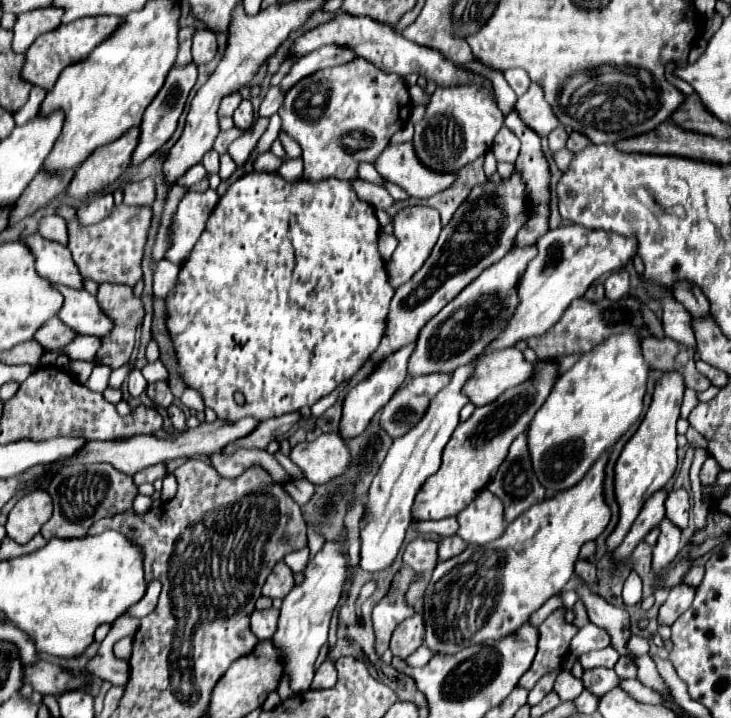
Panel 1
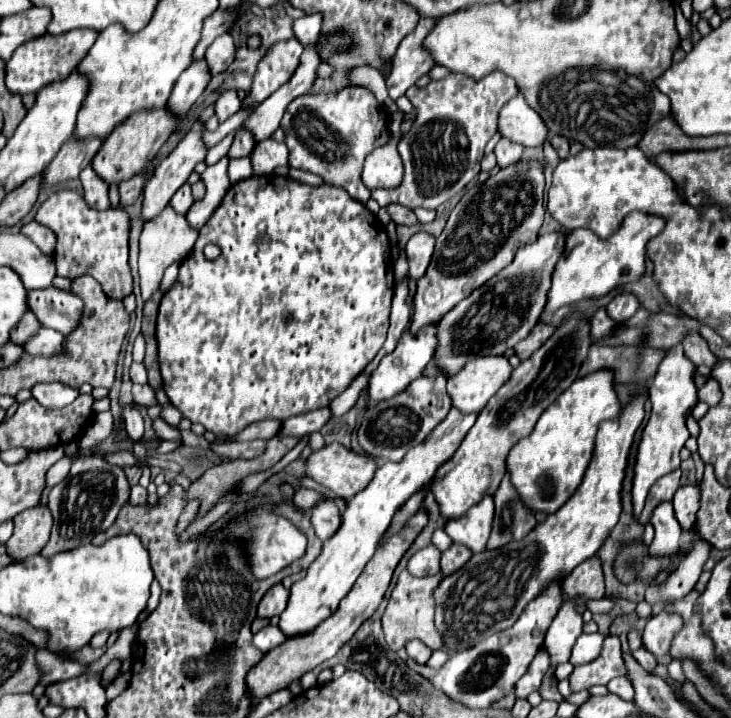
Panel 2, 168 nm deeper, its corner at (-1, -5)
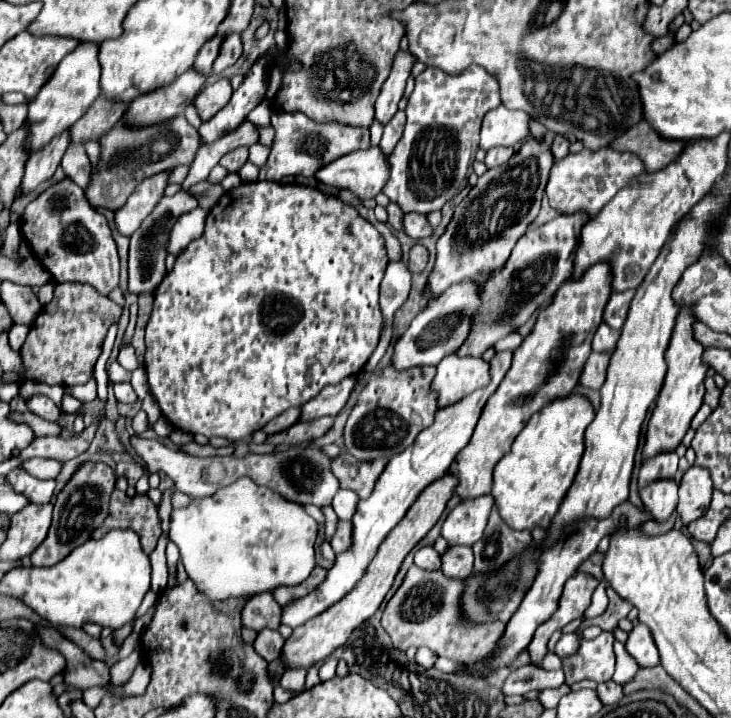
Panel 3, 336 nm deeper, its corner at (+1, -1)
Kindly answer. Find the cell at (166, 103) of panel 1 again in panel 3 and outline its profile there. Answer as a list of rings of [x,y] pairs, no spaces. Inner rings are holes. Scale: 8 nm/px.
[[[217,35],[211,41],[207,41],[207,45],[203,45],[203,49],[199,51],[199,55],[195,59],[195,65],[193,65],[199,73],[205,73],[205,75],[211,73],[211,65],[215,61],[215,57],[219,55],[219,47],[221,47],[223,39],[225,39],[225,35]]]

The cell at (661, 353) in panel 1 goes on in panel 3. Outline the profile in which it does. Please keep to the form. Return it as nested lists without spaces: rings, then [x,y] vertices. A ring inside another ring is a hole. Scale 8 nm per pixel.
[[[593,351],[585,363],[585,369],[583,369],[579,383],[583,387],[589,387],[589,389],[601,389],[601,385],[605,383],[609,357],[611,357],[611,353],[595,353]]]

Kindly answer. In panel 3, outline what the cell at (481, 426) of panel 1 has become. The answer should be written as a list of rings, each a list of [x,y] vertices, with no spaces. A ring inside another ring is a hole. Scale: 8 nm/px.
[[[603,261],[579,281],[565,281],[551,303],[539,313],[533,331],[525,337],[523,345],[513,351],[513,365],[501,381],[499,389],[487,401],[471,441],[459,451],[451,473],[459,479],[455,493],[461,499],[475,499],[491,493],[493,467],[511,449],[515,437],[527,425],[529,417],[555,399],[563,399],[573,393],[579,383],[583,365],[591,355],[591,339],[601,325],[603,309],[611,295],[611,267]]]

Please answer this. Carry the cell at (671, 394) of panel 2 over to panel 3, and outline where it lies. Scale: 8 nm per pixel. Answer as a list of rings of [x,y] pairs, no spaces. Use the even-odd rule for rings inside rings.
[[[693,305],[689,307],[681,307],[681,313],[677,317],[675,323],[675,331],[671,337],[671,345],[665,353],[667,359],[667,375],[665,375],[665,383],[663,389],[657,397],[655,409],[651,413],[649,425],[647,425],[647,441],[643,447],[643,459],[655,457],[663,451],[673,451],[683,435],[687,433],[691,419],[695,417],[695,413],[699,411],[701,403],[703,403],[703,393],[705,393],[705,375],[709,365],[703,361],[703,345],[699,345],[699,341],[695,341],[691,337],[691,325],[695,323],[695,315],[693,315]]]

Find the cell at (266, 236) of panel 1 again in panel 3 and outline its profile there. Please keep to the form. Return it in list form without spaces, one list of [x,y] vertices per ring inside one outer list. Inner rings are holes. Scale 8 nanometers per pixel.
[[[255,181],[255,183],[241,183],[237,189],[233,191],[227,191],[221,201],[209,211],[207,215],[207,223],[205,223],[205,231],[199,239],[191,241],[191,245],[187,245],[187,249],[183,249],[179,255],[177,255],[177,261],[173,265],[173,269],[165,275],[165,279],[161,281],[161,285],[155,289],[153,297],[153,311],[151,311],[151,317],[149,317],[149,323],[147,323],[147,329],[145,329],[145,373],[147,373],[147,383],[149,383],[149,391],[151,395],[155,397],[155,401],[159,403],[159,409],[163,413],[163,417],[177,429],[183,429],[185,433],[191,433],[191,435],[205,435],[205,437],[225,437],[225,439],[231,439],[231,441],[247,441],[251,439],[251,435],[255,431],[259,431],[263,425],[267,425],[271,419],[275,419],[279,413],[287,411],[289,407],[297,407],[297,405],[305,405],[309,399],[313,399],[325,385],[335,385],[339,381],[343,381],[345,377],[349,377],[351,373],[357,373],[363,369],[363,365],[367,363],[367,359],[371,357],[371,353],[375,351],[377,343],[379,343],[379,335],[381,335],[381,329],[383,329],[383,317],[381,317],[381,311],[379,311],[379,281],[383,279],[383,269],[387,267],[389,259],[387,259],[387,251],[385,251],[385,241],[381,237],[381,233],[369,223],[365,221],[355,207],[343,203],[339,197],[333,197],[333,195],[325,195],[321,193],[319,189],[313,189],[313,187],[303,187],[303,185],[281,185],[281,183],[269,183],[269,181]]]

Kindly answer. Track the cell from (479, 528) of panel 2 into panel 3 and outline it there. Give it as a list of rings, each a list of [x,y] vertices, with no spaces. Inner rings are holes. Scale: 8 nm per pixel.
[[[491,495],[461,501],[443,521],[441,535],[449,545],[473,545],[483,537],[489,513],[493,507]]]

